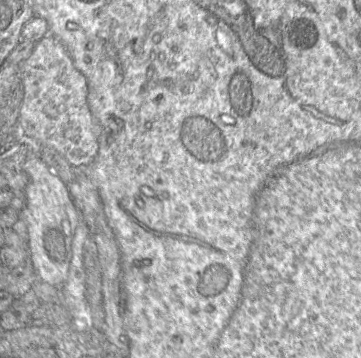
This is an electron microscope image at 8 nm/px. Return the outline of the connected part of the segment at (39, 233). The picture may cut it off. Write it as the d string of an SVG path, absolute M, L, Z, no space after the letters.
M30 153L24 163L28 182L24 208L19 212L27 227L30 262L36 277L61 288L68 276L72 258L72 240L79 223L79 211L73 204L68 187L37 155Z

